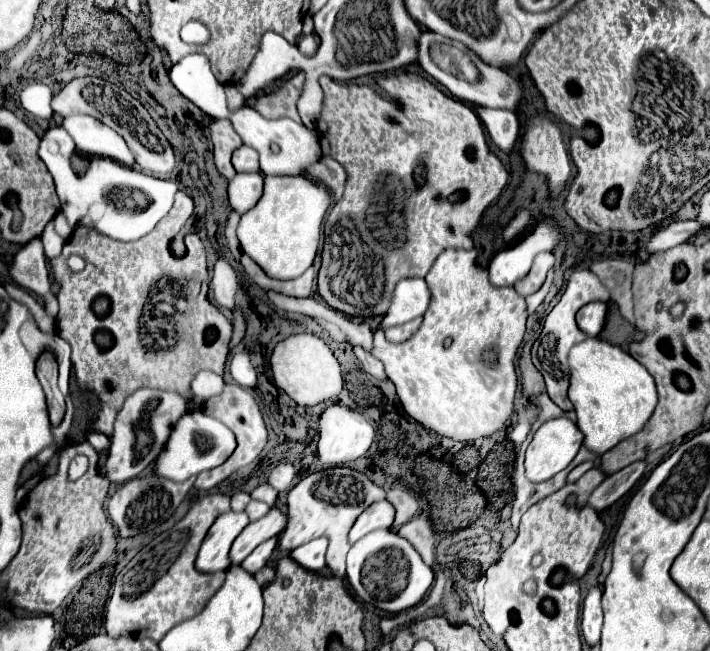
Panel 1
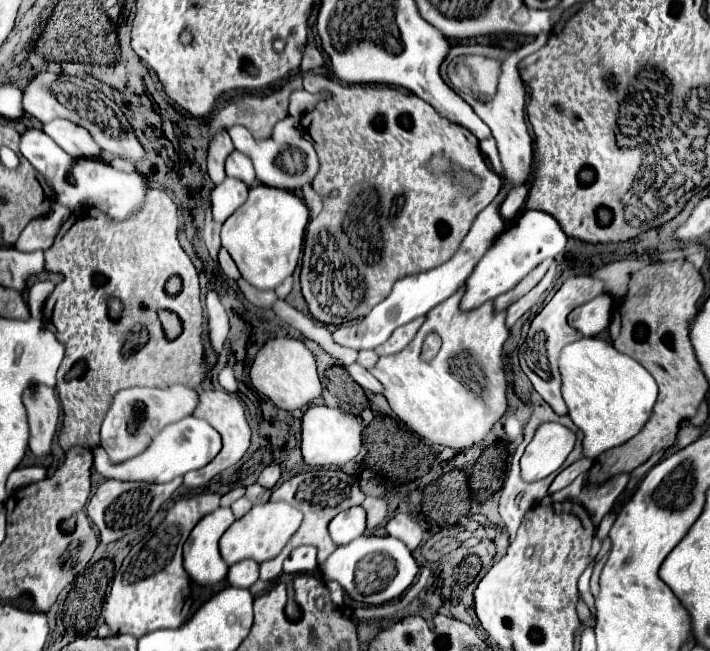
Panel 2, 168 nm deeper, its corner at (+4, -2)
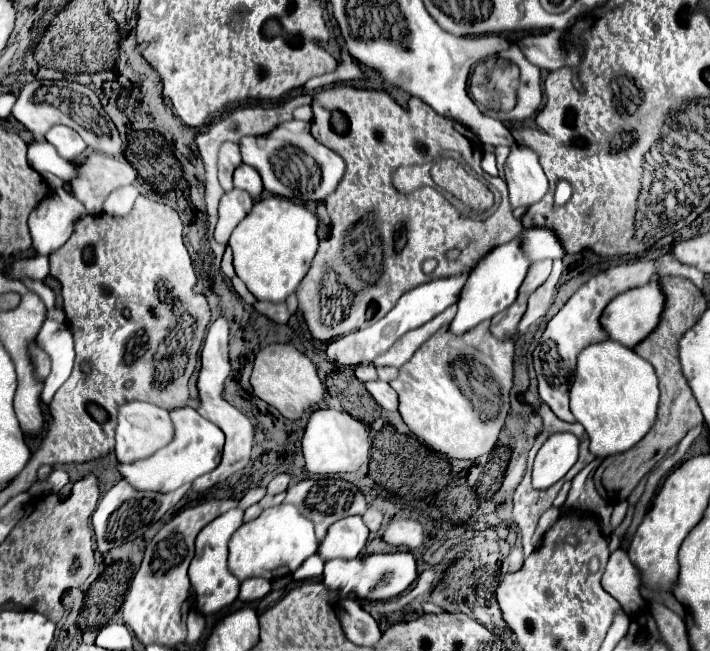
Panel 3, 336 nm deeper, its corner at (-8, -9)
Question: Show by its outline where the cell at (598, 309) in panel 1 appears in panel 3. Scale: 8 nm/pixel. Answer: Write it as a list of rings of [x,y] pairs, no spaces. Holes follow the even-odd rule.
[[[650,282],[650,284],[632,288],[620,296],[616,296],[604,308],[604,312],[600,316],[600,324],[610,340],[616,340],[628,348],[634,348],[640,340],[644,340],[644,336],[648,336],[648,332],[652,332],[652,328],[656,328],[656,324],[660,320],[662,306],[664,306],[664,294],[658,286],[658,282]]]

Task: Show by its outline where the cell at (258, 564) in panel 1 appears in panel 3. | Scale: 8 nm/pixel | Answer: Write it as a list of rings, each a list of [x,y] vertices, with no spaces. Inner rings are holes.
[[[248,578],[240,584],[240,600],[250,604],[250,602],[256,602],[256,600],[262,600],[268,592],[270,592],[270,580],[266,578]]]

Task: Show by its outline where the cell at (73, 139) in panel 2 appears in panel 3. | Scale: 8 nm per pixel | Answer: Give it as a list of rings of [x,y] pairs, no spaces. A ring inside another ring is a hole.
[[[54,126],[48,130],[46,140],[56,146],[60,156],[66,160],[78,160],[86,152],[86,142],[80,138],[80,134],[68,126]]]

